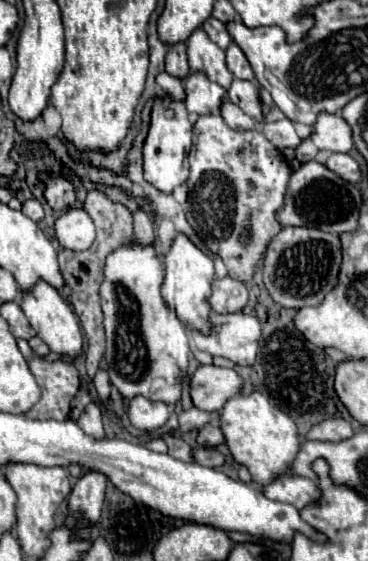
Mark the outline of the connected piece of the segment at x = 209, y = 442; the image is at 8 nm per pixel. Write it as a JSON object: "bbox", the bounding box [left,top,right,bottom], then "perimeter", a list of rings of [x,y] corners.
{"bbox":[198,423,224,447],"perimeter":[[[206,423],[198,431],[198,445],[200,447],[218,447],[220,443],[224,443],[224,435],[222,435],[220,427],[214,427],[214,425]]]}

